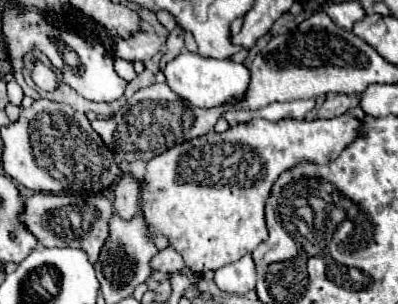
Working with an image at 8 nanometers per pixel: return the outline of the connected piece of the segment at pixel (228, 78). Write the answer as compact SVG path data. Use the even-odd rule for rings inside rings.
M190 51L174 57L166 65L164 75L174 93L202 109L214 109L244 99L250 83L250 69L244 63L236 63L232 59L202 59L200 55Z

